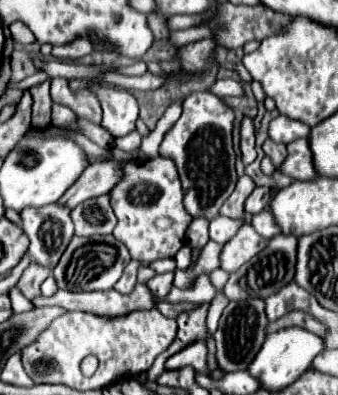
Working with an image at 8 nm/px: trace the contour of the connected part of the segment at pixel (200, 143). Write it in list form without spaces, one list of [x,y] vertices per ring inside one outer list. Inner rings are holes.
[[[194,92],[182,104],[182,116],[164,134],[160,144],[160,156],[174,160],[182,190],[184,206],[192,218],[214,220],[236,186],[234,148],[232,148],[232,120],[234,112],[222,104],[222,100],[210,92]]]

